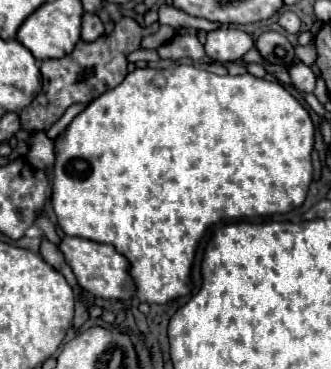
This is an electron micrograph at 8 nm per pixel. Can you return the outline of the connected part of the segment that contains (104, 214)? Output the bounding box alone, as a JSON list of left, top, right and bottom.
[51,65,313,303]

